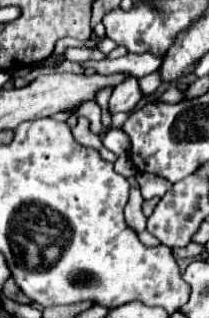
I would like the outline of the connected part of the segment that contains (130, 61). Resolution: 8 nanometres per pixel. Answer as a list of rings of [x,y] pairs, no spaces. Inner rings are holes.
[[[142,52],[142,54],[126,54],[116,60],[102,60],[102,62],[86,62],[82,64],[84,68],[96,68],[100,74],[116,74],[116,72],[126,72],[130,76],[146,76],[158,70],[162,64],[162,56],[154,56],[152,52]]]

